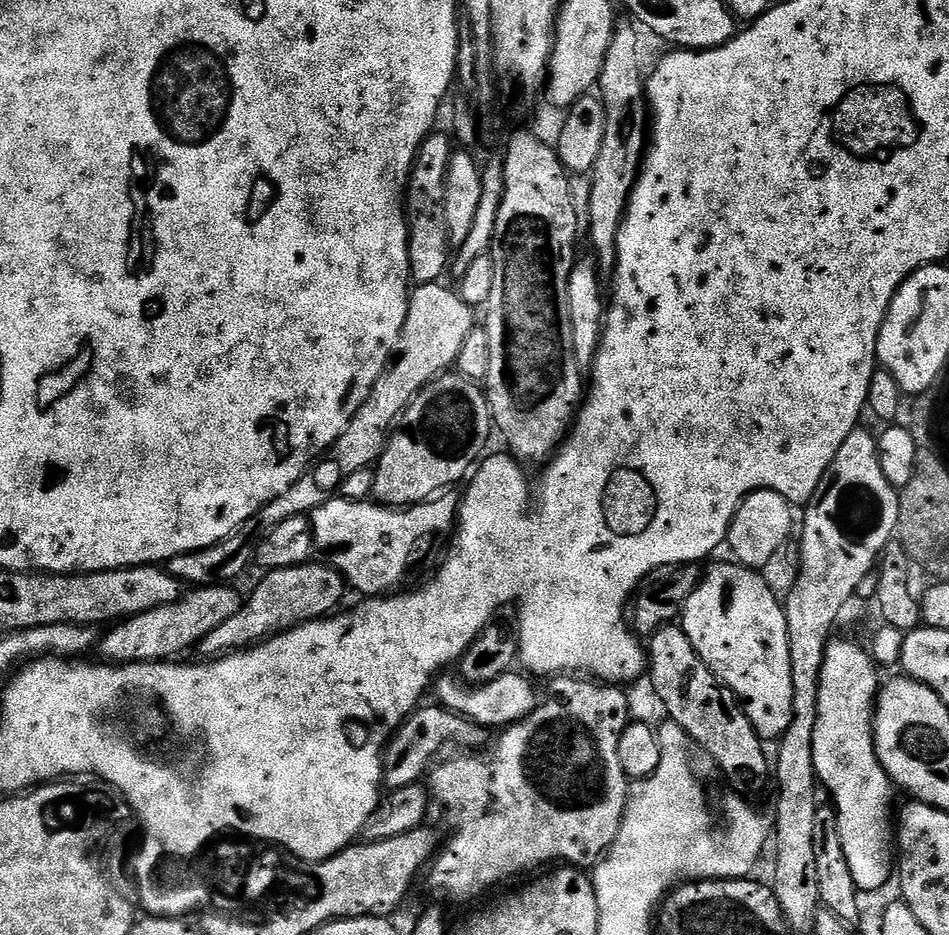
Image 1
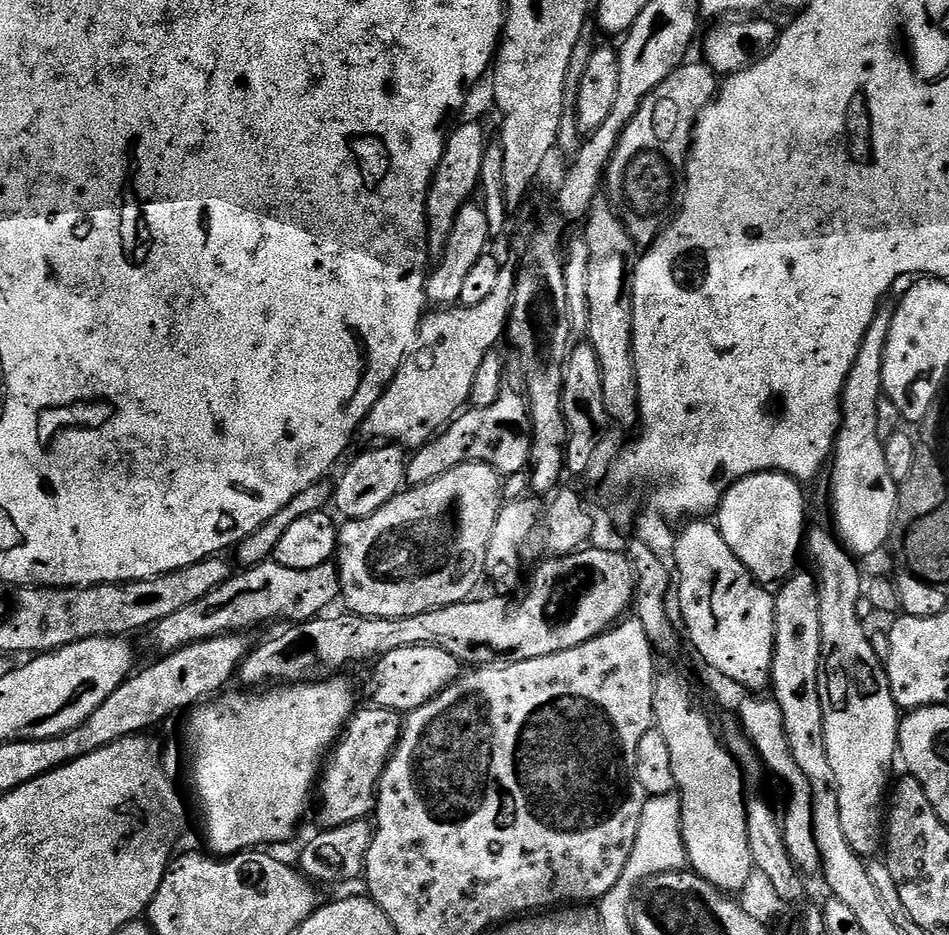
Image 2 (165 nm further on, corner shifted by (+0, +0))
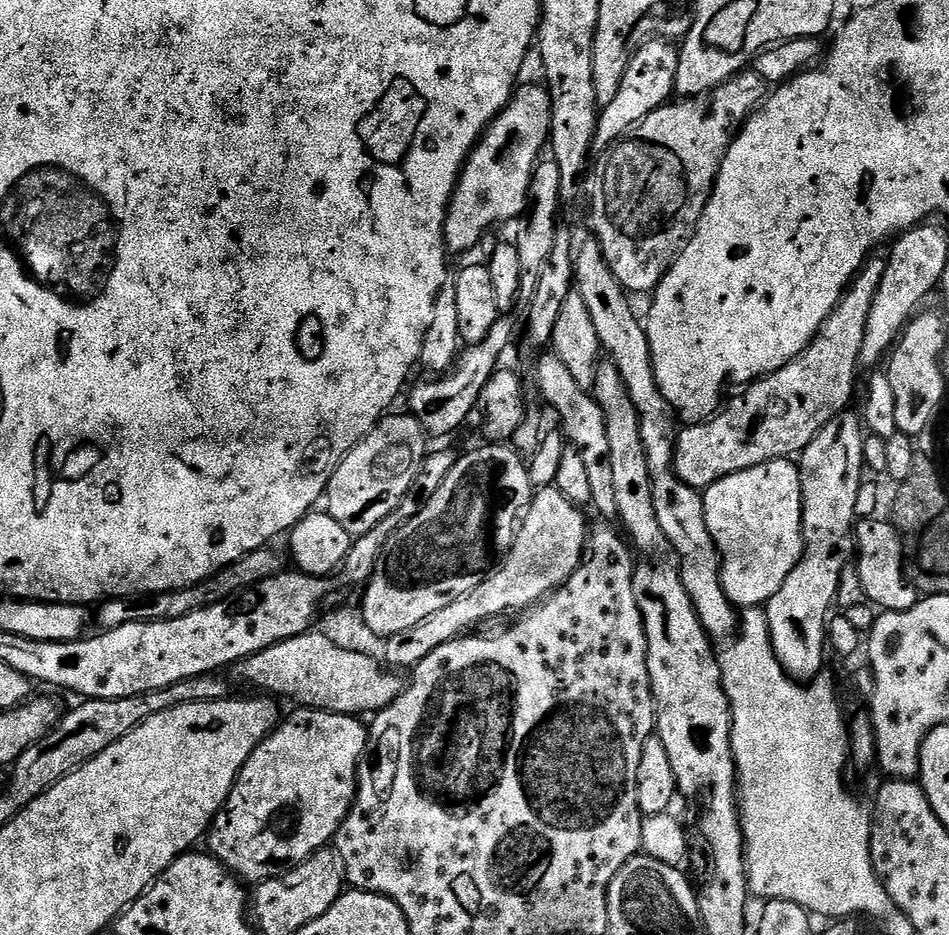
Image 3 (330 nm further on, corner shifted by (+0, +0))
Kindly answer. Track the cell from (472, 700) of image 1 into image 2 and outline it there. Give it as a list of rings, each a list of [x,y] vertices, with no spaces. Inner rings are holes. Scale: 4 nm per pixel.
[[[406,646],[390,650],[385,656],[375,661],[376,669],[372,672],[372,700],[378,708],[389,708],[391,712],[407,714],[418,710],[430,702],[442,690],[451,686],[456,677],[461,675],[462,665],[446,650],[434,646]]]

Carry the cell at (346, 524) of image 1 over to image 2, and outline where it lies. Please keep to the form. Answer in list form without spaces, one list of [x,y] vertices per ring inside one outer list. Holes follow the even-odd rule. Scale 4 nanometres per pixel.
[[[473,462],[471,464],[459,464],[454,466],[446,474],[434,478],[425,484],[405,487],[386,506],[374,510],[372,516],[361,520],[344,520],[339,525],[336,537],[336,554],[334,563],[340,573],[340,596],[349,613],[354,616],[366,618],[414,618],[414,614],[426,614],[426,610],[438,610],[446,606],[461,604],[473,595],[472,592],[480,584],[480,579],[486,575],[486,550],[490,546],[490,534],[494,530],[494,522],[498,518],[502,507],[502,477],[496,469],[488,464]]]

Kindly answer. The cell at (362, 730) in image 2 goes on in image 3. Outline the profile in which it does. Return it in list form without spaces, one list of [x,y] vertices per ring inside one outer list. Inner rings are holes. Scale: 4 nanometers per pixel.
[[[303,706],[297,707],[295,710],[297,712],[292,712],[289,716],[287,713],[280,723],[269,732],[267,738],[262,740],[257,748],[252,751],[250,758],[244,763],[238,775],[236,775],[236,781],[228,795],[226,810],[222,810],[217,814],[206,836],[207,851],[215,856],[217,860],[221,860],[223,864],[226,864],[229,870],[235,876],[239,876],[241,881],[244,882],[249,882],[248,880],[259,882],[269,880],[275,876],[283,876],[289,868],[294,868],[306,858],[313,856],[319,848],[325,847],[335,837],[336,833],[340,831],[340,827],[344,825],[344,820],[347,819],[349,812],[352,811],[352,805],[356,803],[356,790],[362,761],[370,748],[369,725],[365,721],[363,724],[363,719],[347,716],[341,712],[324,712],[320,708],[305,708]]]

